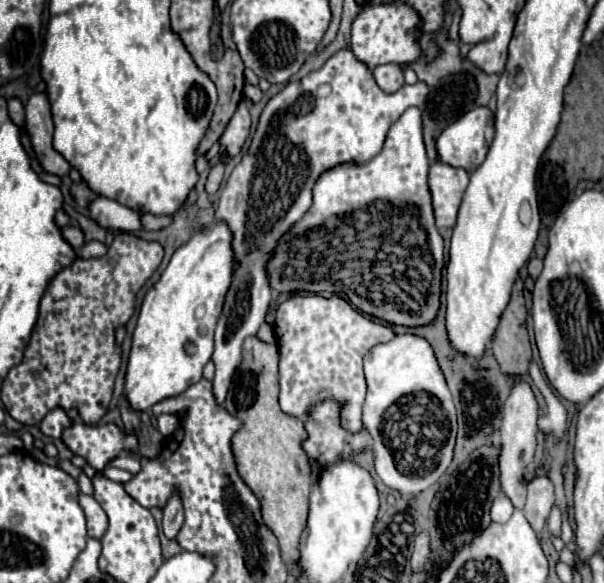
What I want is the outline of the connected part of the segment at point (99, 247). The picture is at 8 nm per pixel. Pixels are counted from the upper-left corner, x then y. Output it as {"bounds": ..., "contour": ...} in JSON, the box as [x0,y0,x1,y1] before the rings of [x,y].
{"bounds":[78,241,108,259],"contour":[[[91,241],[84,245],[78,257],[85,259],[101,257],[105,255],[107,251],[108,247],[105,243],[99,241]]]}

